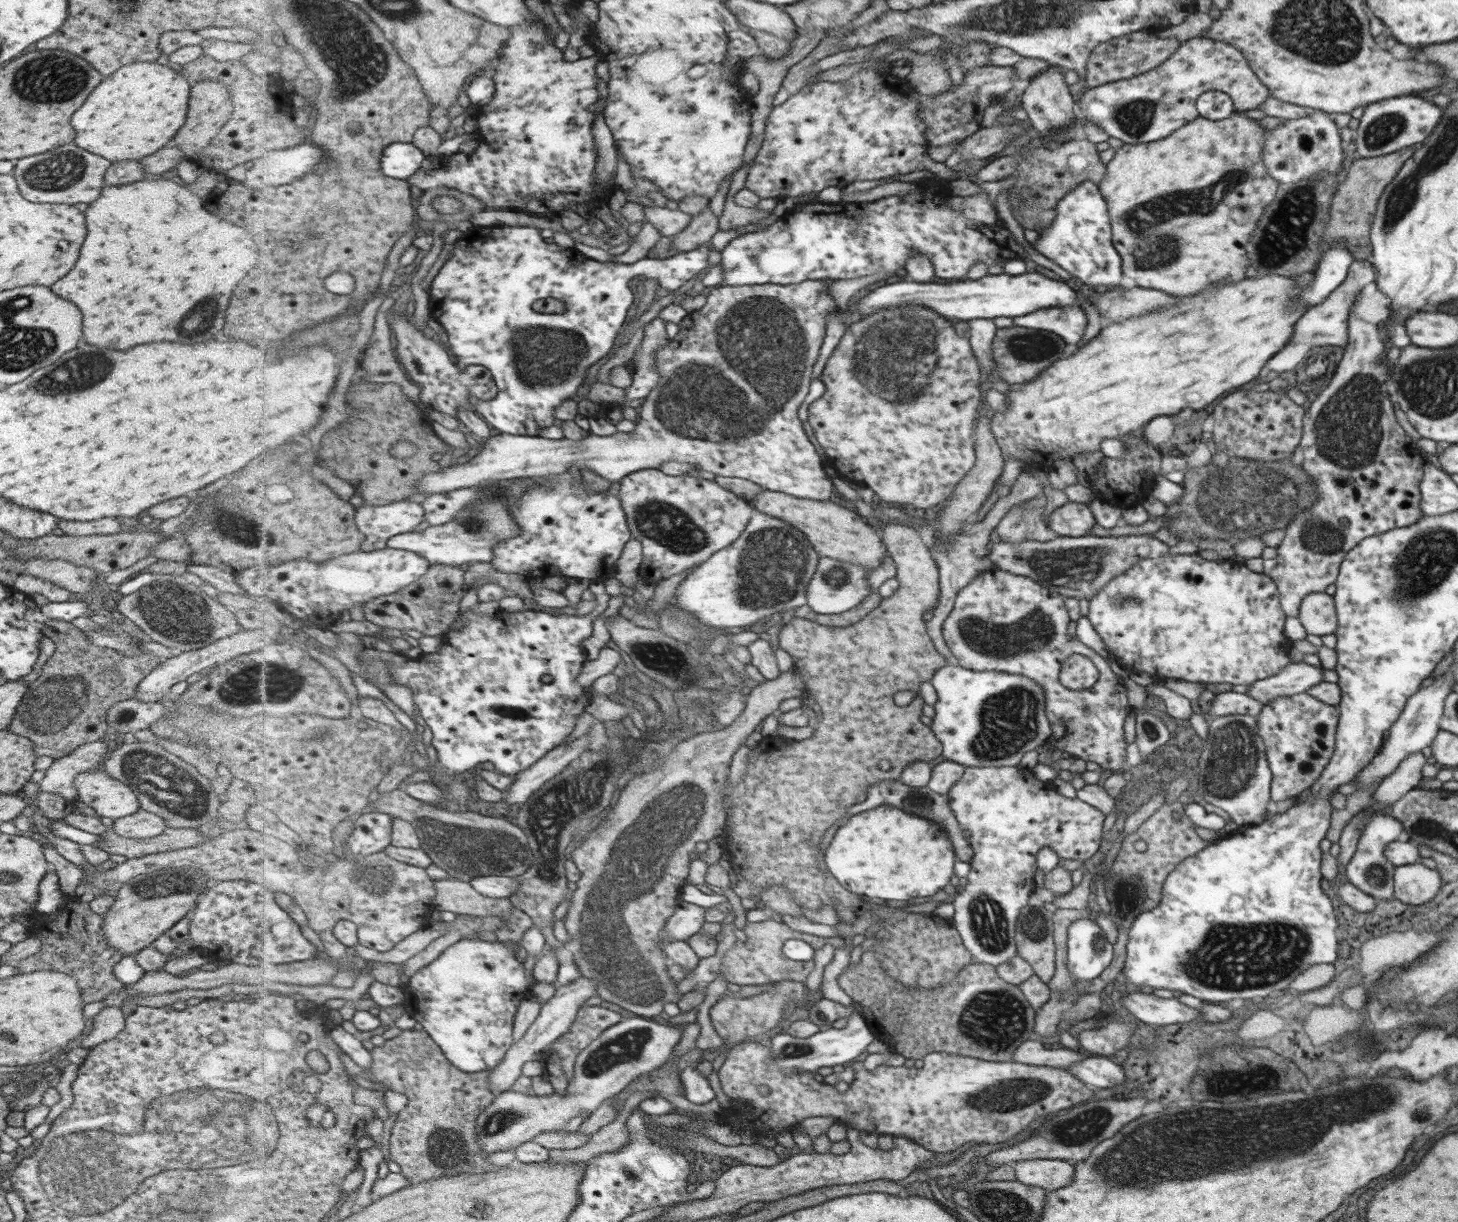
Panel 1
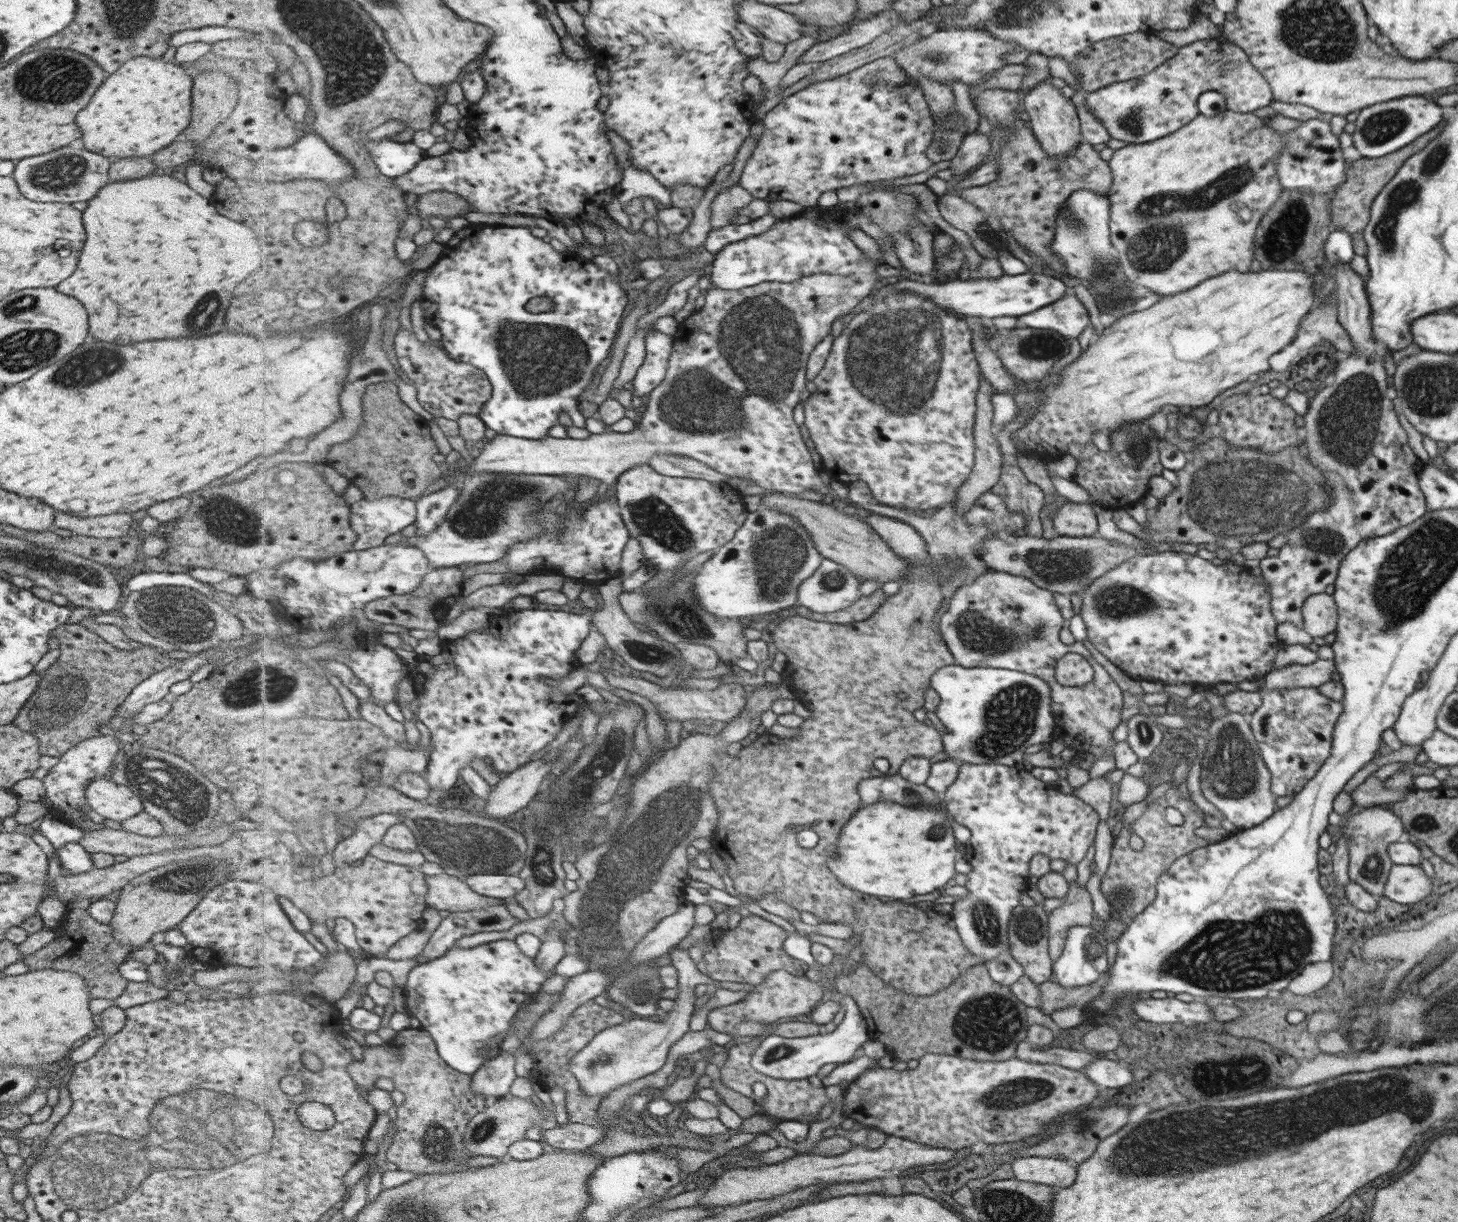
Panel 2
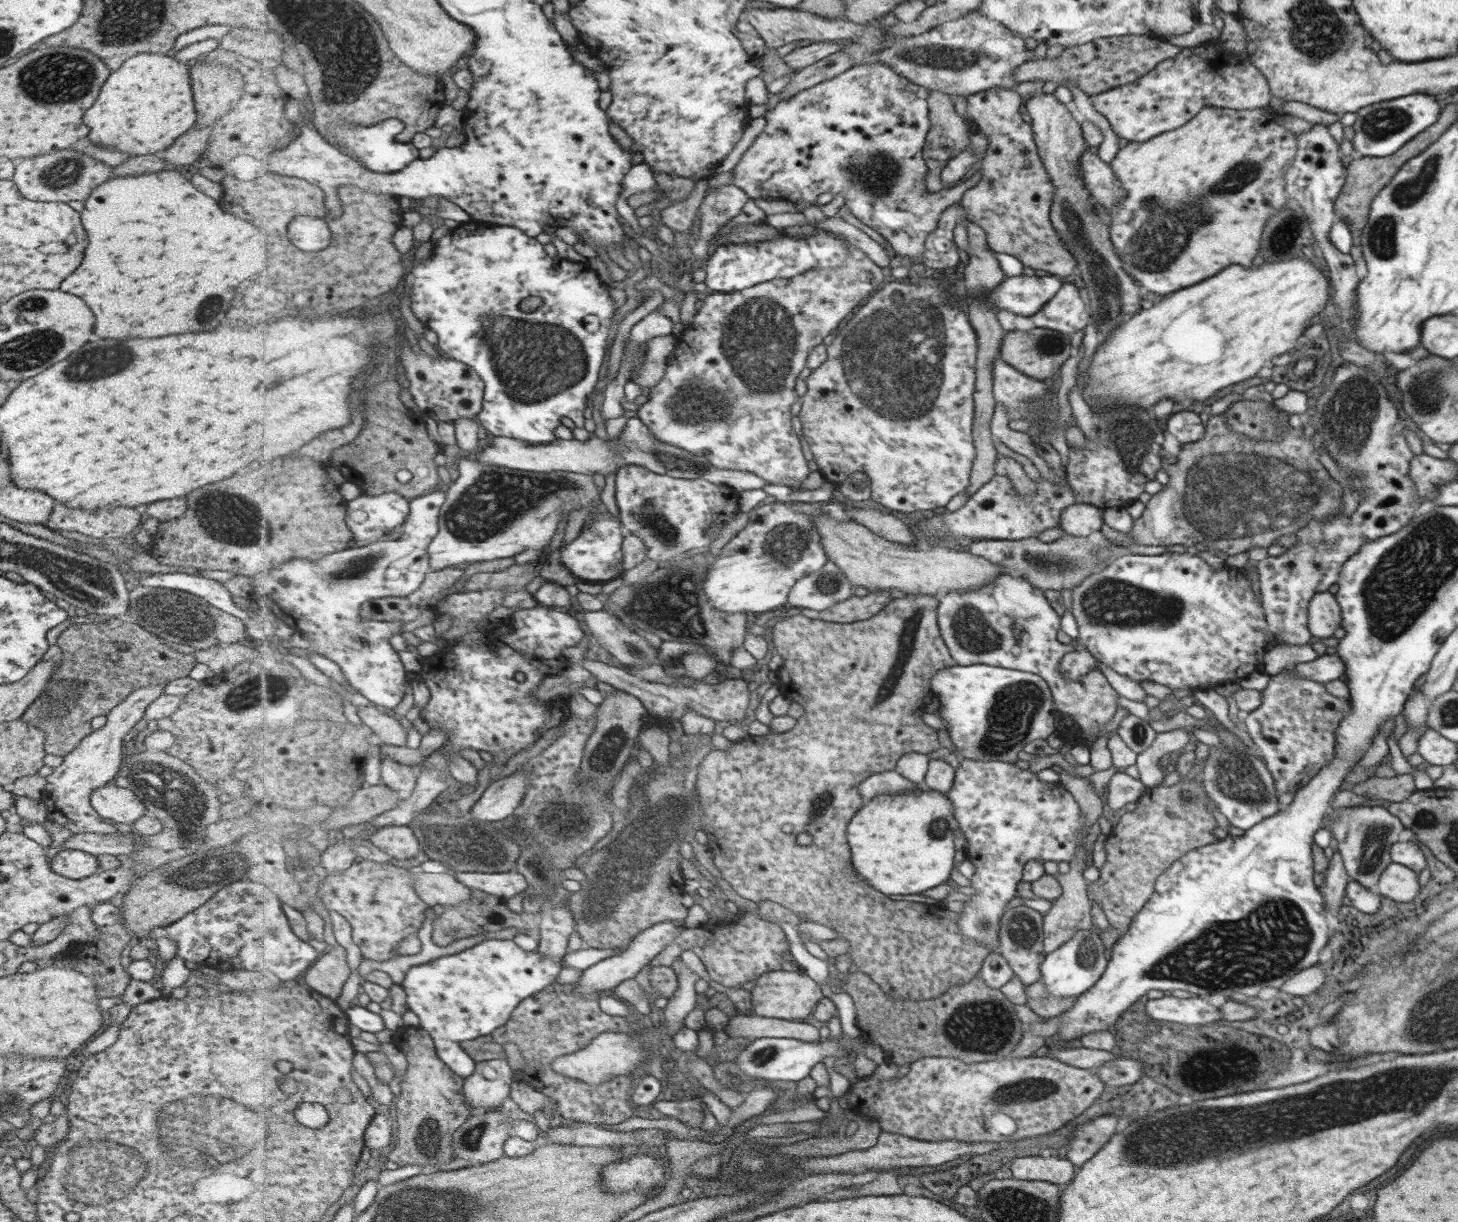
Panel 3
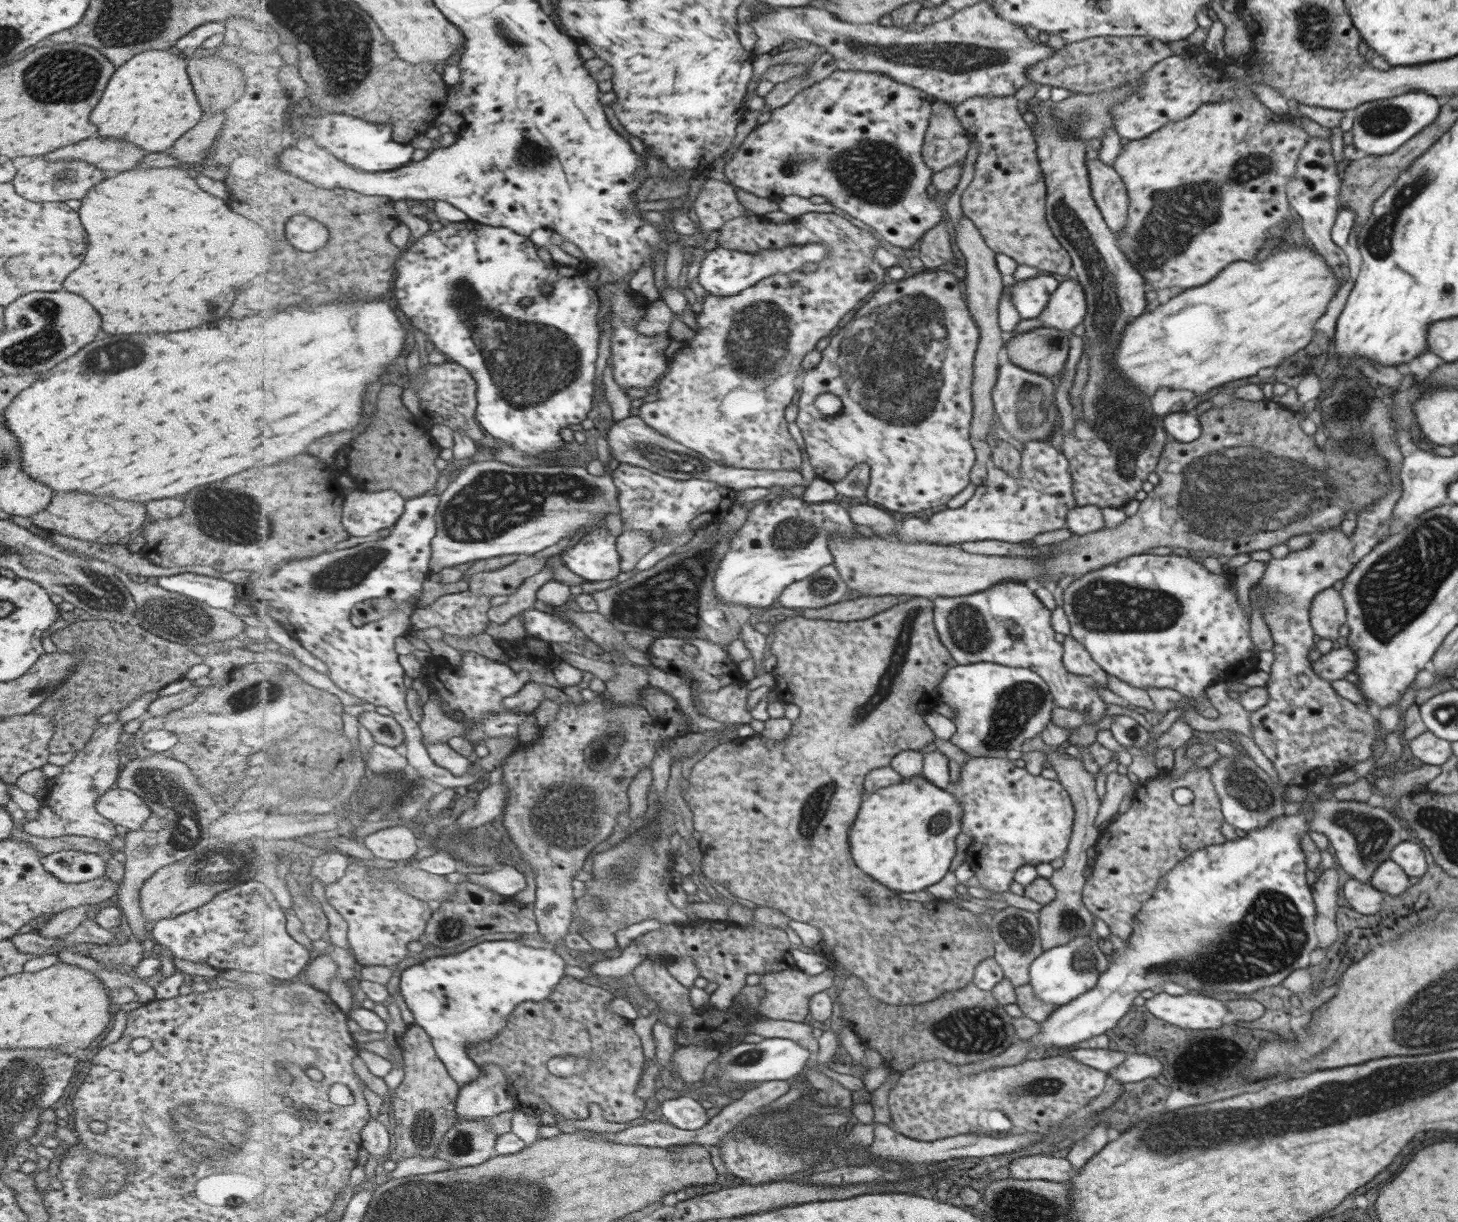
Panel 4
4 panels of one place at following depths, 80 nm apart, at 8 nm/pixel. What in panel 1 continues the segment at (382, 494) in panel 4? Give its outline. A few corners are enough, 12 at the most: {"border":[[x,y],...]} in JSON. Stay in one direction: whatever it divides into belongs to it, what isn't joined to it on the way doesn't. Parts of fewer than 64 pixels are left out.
{"border":[[366,503],[357,509],[367,536],[362,551],[384,550],[391,538],[418,530],[423,503]]}

